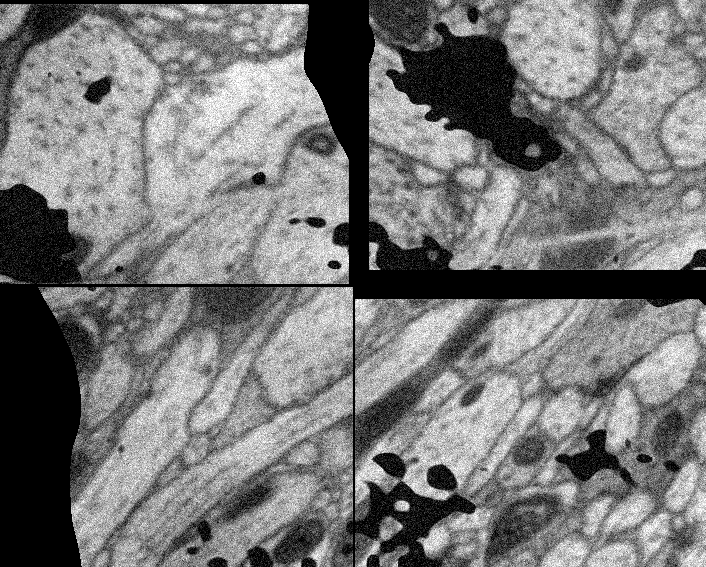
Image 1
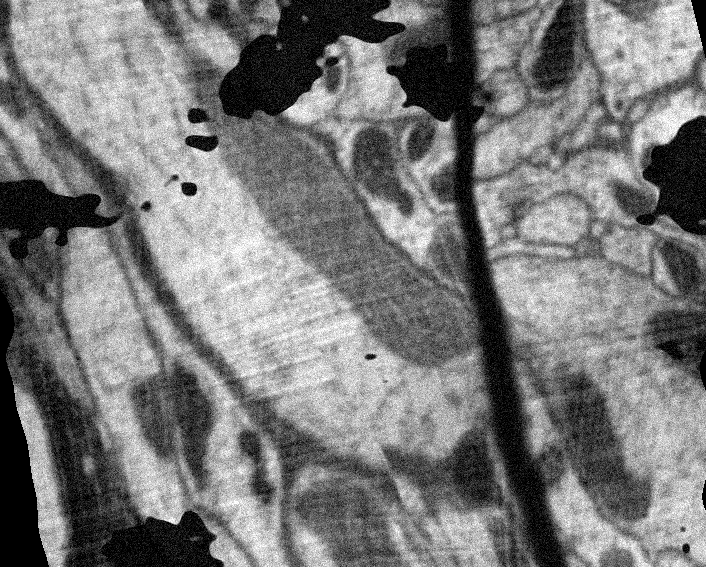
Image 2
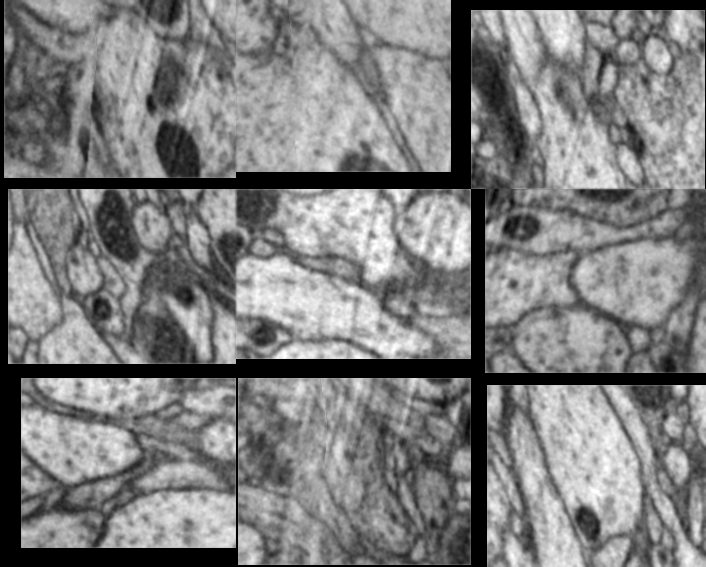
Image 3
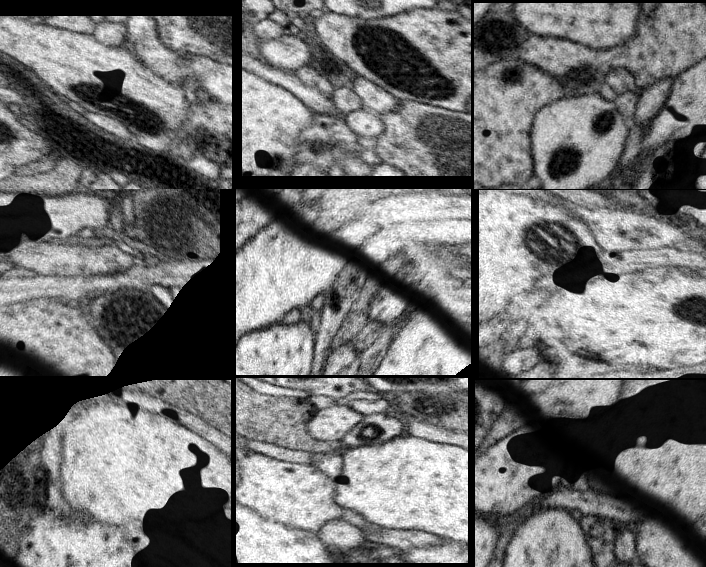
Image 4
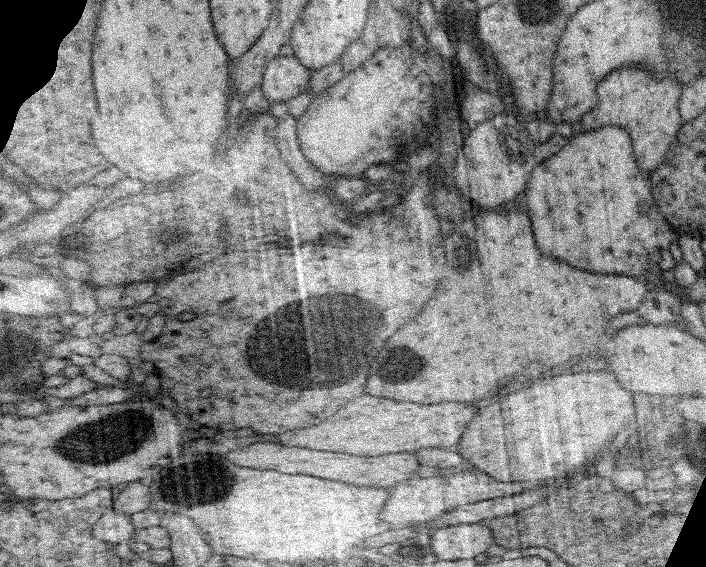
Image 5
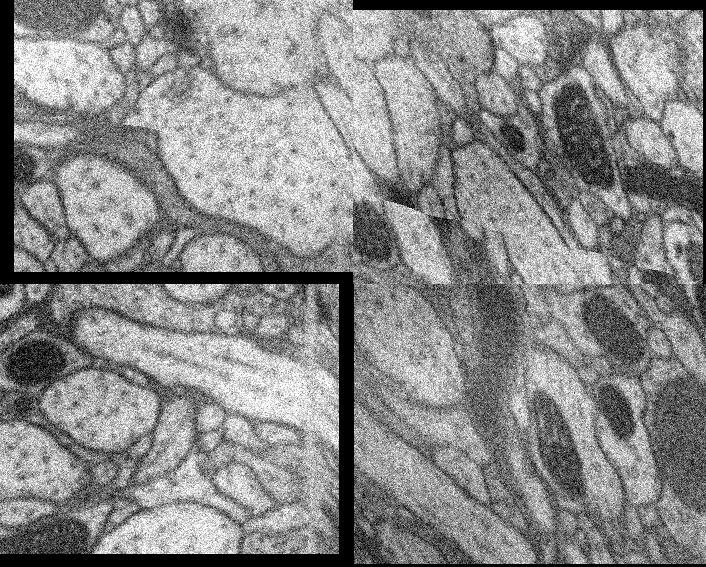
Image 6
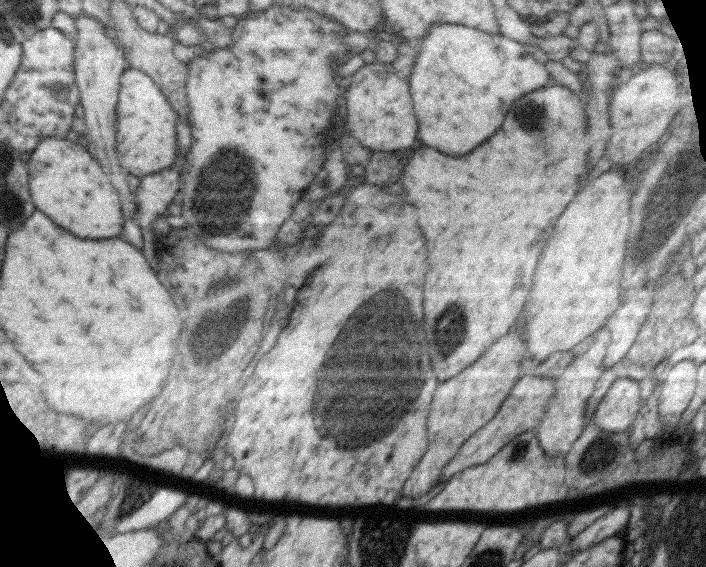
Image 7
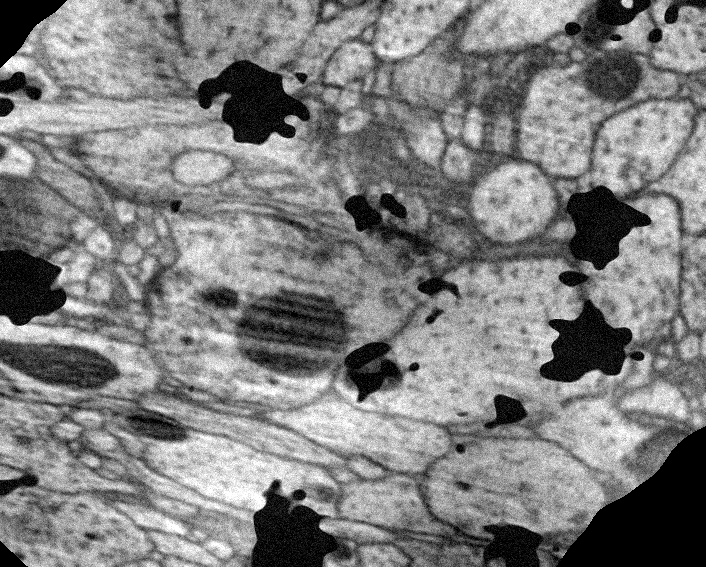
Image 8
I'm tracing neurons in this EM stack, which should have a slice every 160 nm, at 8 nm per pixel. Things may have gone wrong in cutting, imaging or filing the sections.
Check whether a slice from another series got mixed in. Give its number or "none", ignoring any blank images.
2

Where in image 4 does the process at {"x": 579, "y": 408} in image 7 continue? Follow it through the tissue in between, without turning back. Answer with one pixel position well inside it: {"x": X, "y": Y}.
{"x": 295, "y": 491}

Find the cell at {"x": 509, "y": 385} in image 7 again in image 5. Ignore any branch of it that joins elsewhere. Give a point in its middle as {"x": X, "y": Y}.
{"x": 369, "y": 426}

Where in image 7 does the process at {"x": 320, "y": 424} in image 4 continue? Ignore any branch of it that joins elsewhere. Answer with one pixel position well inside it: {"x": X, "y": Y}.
{"x": 617, "y": 413}

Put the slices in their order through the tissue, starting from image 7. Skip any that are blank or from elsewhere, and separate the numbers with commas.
7, 5, 8, 3, 4, 6, 1

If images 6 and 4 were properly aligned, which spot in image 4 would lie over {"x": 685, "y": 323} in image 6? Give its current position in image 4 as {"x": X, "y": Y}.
{"x": 369, "y": 96}

